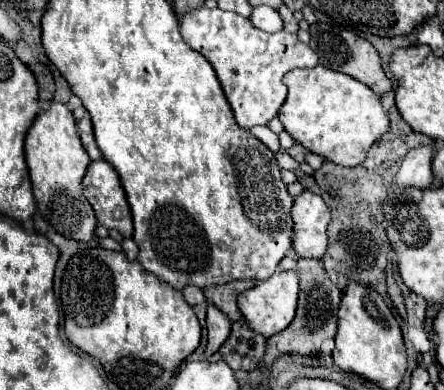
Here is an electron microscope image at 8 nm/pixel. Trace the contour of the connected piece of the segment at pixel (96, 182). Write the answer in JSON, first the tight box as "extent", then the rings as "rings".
{"extent":[83,159,133,239],"rings":[[[105,159],[91,161],[83,179],[83,195],[91,203],[99,225],[117,229],[127,239],[133,235],[131,209],[125,191],[121,191],[119,173]]]}

